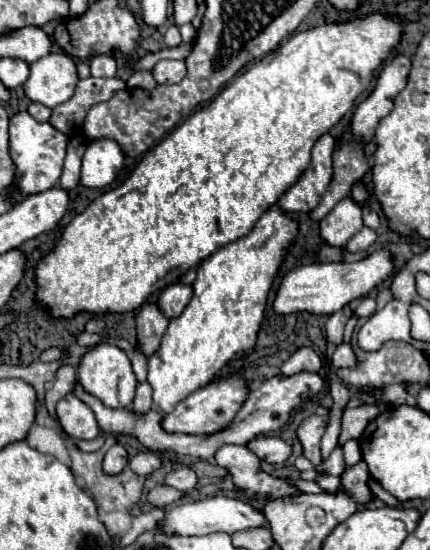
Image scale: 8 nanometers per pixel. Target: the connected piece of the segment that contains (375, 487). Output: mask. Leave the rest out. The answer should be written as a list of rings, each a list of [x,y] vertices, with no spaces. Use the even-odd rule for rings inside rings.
[[[370,479],[370,489],[372,489],[372,493],[374,493],[378,499],[382,499],[386,505],[392,505],[392,507],[400,505],[400,503],[398,503],[398,499],[396,499],[396,497],[392,497],[388,491],[384,491],[384,489],[382,489],[382,485],[380,485],[380,483],[376,483],[374,479]]]

